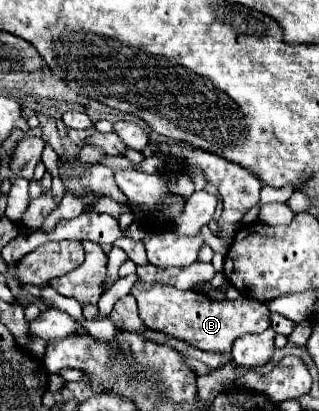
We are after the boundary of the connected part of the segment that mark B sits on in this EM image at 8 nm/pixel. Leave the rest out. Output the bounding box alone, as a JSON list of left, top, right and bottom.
[131,281,271,351]

